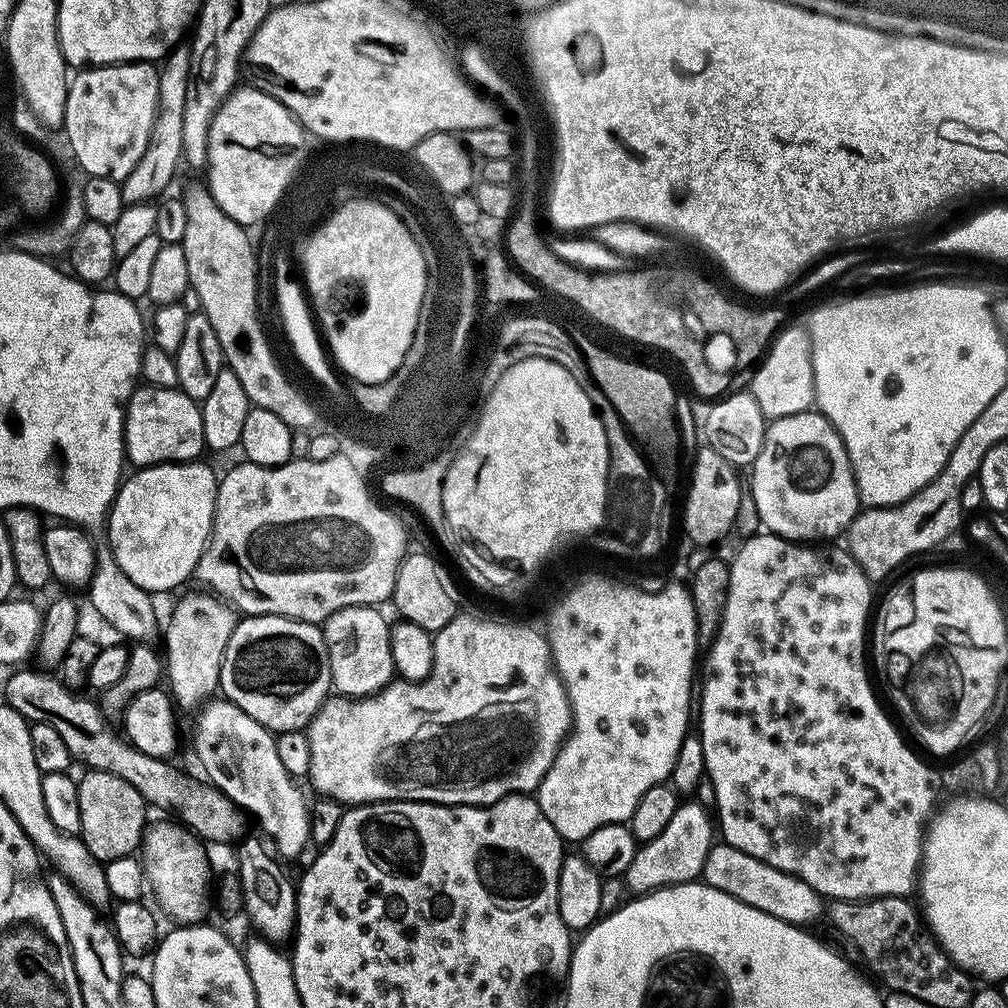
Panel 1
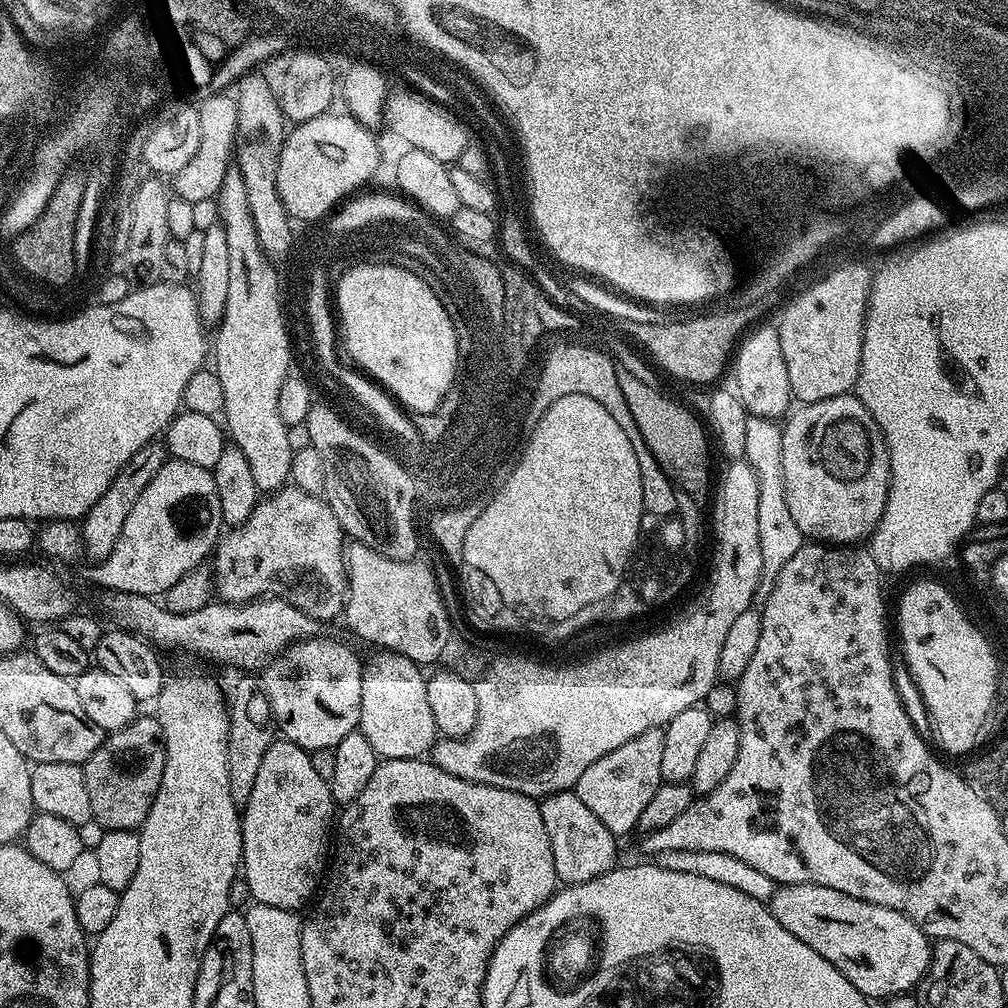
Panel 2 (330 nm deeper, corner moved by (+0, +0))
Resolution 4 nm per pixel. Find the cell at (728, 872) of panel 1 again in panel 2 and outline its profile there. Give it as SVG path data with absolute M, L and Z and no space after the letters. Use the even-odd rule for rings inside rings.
M782 884L773 891L770 901L772 916L794 934L794 938L802 938L810 950L822 954L830 966L834 966L863 996L873 1001L883 1001L891 996L911 993L919 985L920 980L928 972L928 964L932 961L933 945L930 937L906 914L898 914L898 910L890 910L886 906L874 906L870 902L862 902L858 898L850 898L850 894L842 894L842 890L830 890L830 886L817 884Z

